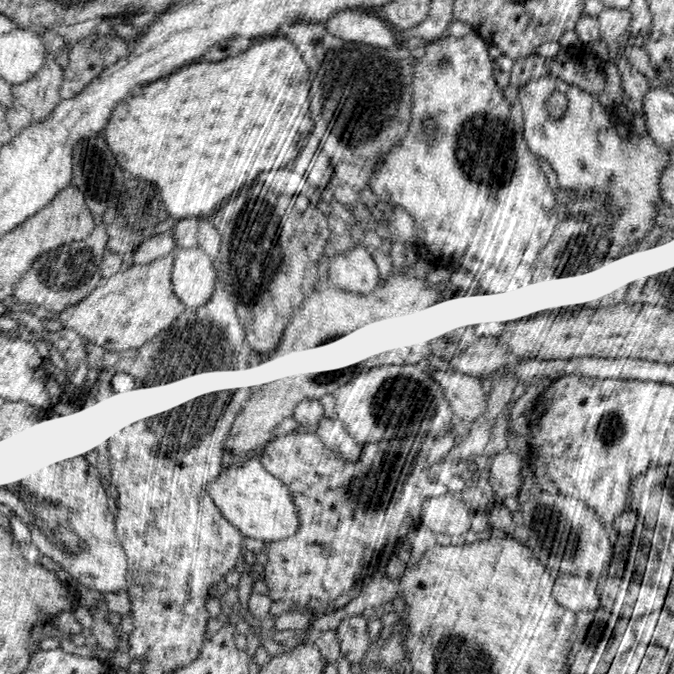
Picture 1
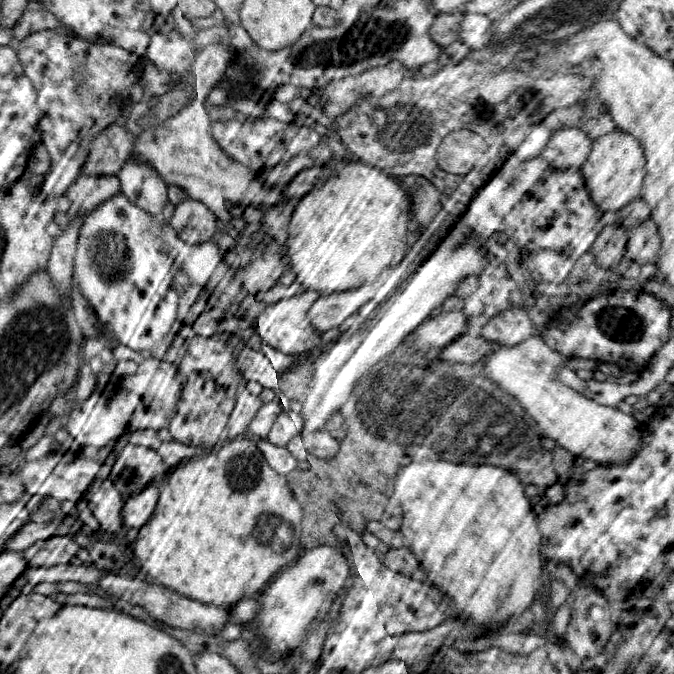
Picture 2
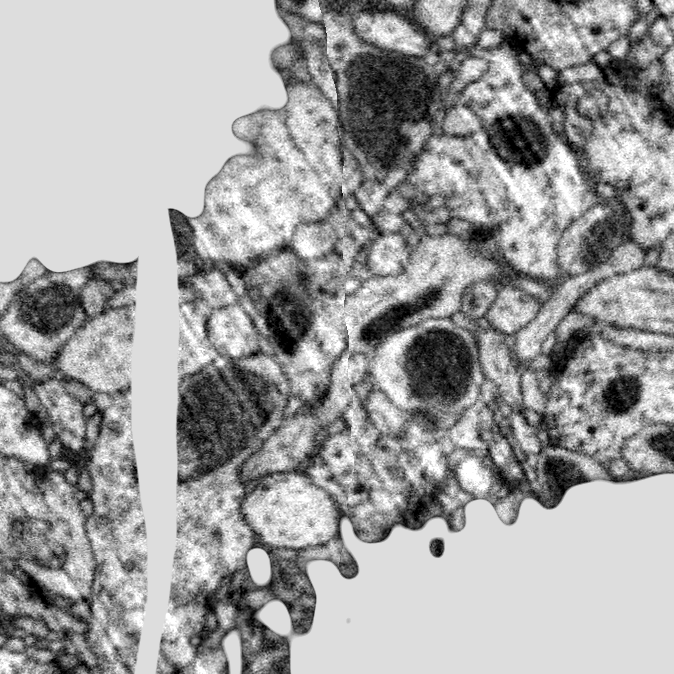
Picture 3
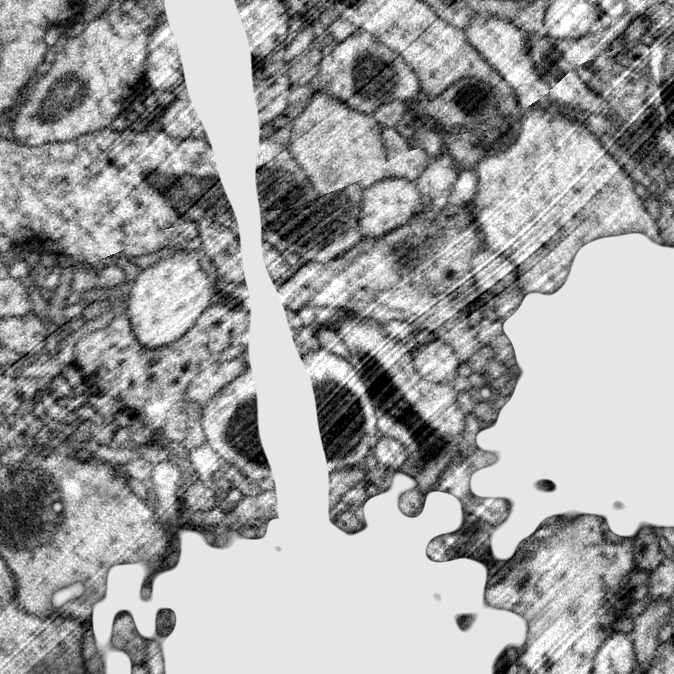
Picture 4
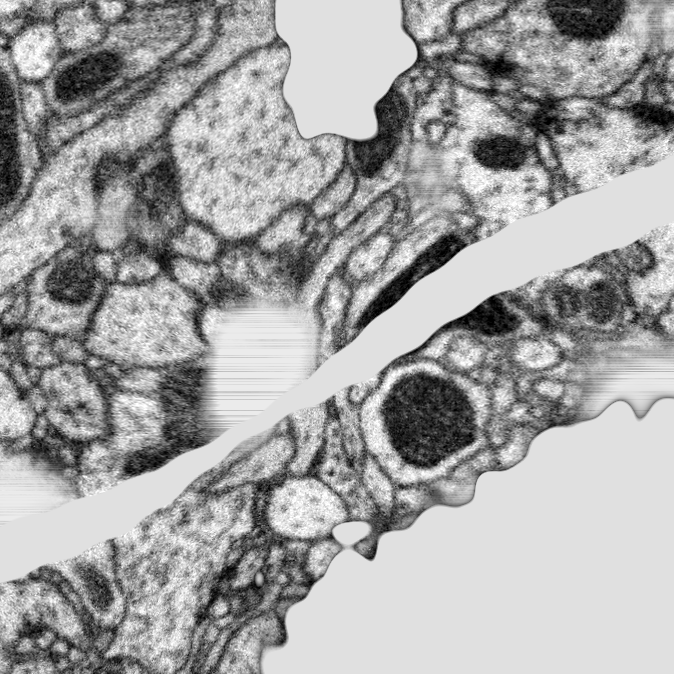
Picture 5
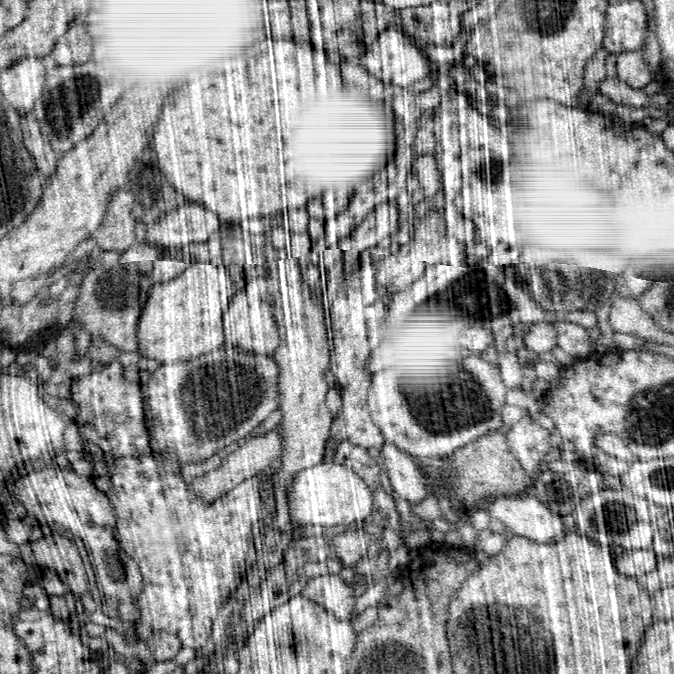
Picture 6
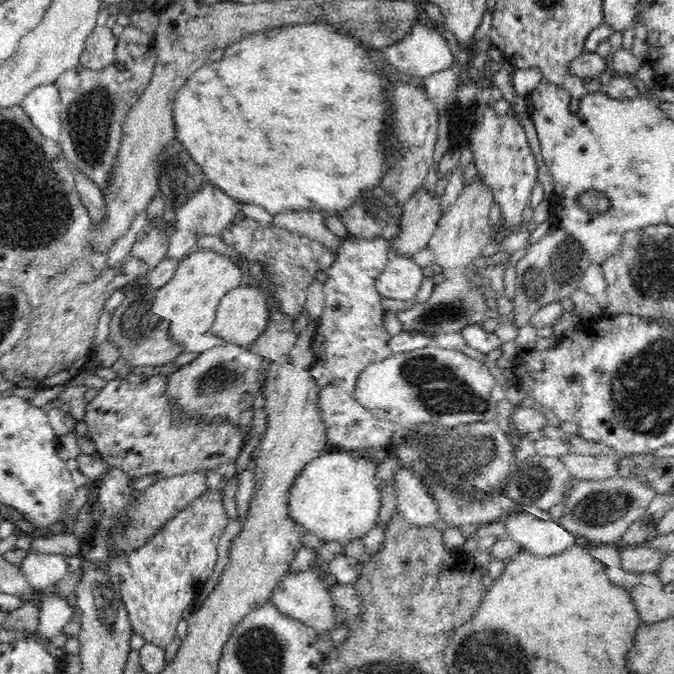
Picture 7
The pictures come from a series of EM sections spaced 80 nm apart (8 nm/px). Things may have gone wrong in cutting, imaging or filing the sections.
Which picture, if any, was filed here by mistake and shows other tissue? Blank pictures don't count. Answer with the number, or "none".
2

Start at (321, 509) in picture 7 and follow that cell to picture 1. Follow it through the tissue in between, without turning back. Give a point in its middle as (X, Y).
(253, 501)

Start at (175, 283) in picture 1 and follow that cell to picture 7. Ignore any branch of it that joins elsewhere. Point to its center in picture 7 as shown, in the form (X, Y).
(241, 313)

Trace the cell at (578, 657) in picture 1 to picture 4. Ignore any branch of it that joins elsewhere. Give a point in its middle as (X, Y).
(122, 633)

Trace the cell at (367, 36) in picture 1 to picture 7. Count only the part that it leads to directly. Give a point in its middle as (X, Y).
(425, 51)

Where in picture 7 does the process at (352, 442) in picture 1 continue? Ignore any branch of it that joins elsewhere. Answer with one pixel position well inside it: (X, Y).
(414, 500)

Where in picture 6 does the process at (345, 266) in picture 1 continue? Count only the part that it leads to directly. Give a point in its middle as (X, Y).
(396, 272)

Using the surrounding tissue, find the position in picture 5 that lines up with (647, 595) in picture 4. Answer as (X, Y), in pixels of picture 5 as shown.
(661, 101)

